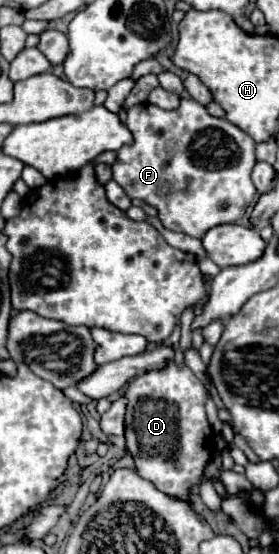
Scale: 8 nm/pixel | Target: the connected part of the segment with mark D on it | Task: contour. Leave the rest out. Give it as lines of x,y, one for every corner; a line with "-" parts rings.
171,364
161,372
147,372
131,380
125,396
129,398
125,416
125,440
127,440
125,446
129,448
129,454
135,460
137,472
143,478
155,482
157,488
163,490
165,494
189,498
191,486
199,482
203,468
213,452
213,430
205,414
207,396
203,382
187,366
179,368
177,364

